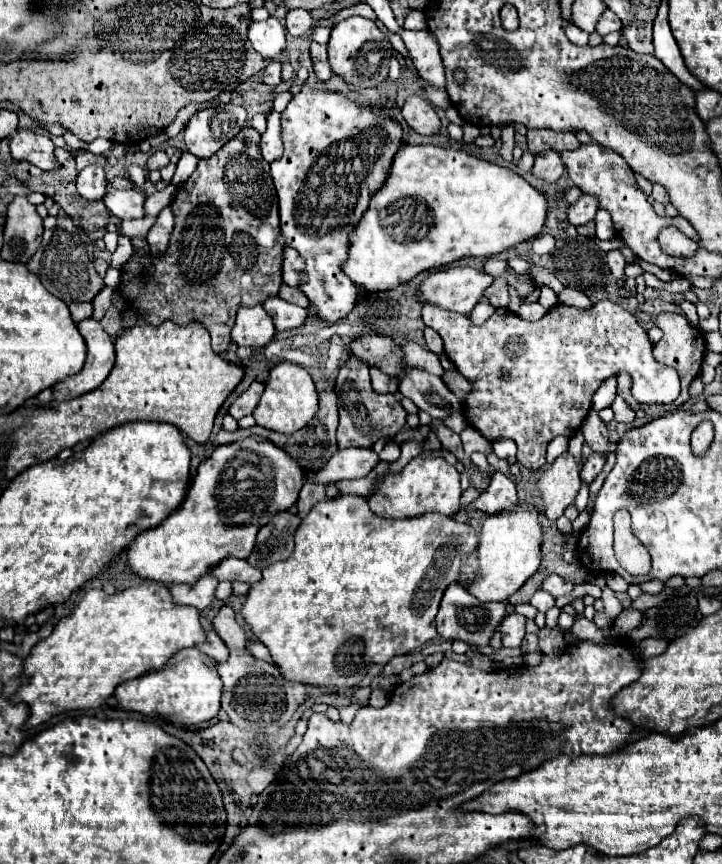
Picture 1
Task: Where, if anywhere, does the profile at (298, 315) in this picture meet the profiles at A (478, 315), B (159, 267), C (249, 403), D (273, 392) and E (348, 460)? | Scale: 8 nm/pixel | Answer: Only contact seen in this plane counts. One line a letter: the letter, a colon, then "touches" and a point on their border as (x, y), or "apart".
A: apart
B: touches (267, 298)
C: apart
D: apart
E: apart

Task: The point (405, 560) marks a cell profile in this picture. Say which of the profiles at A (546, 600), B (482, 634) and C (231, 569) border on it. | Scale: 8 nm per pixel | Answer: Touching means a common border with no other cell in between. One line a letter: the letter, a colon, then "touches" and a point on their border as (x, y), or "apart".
A: apart
B: touches (439, 604)
C: touches (259, 580)

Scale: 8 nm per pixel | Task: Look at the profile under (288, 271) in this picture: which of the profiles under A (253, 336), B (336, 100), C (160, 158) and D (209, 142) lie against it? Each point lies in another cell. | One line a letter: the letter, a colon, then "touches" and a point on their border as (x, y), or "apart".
A: apart
B: touches (302, 260)
C: apart
D: apart

